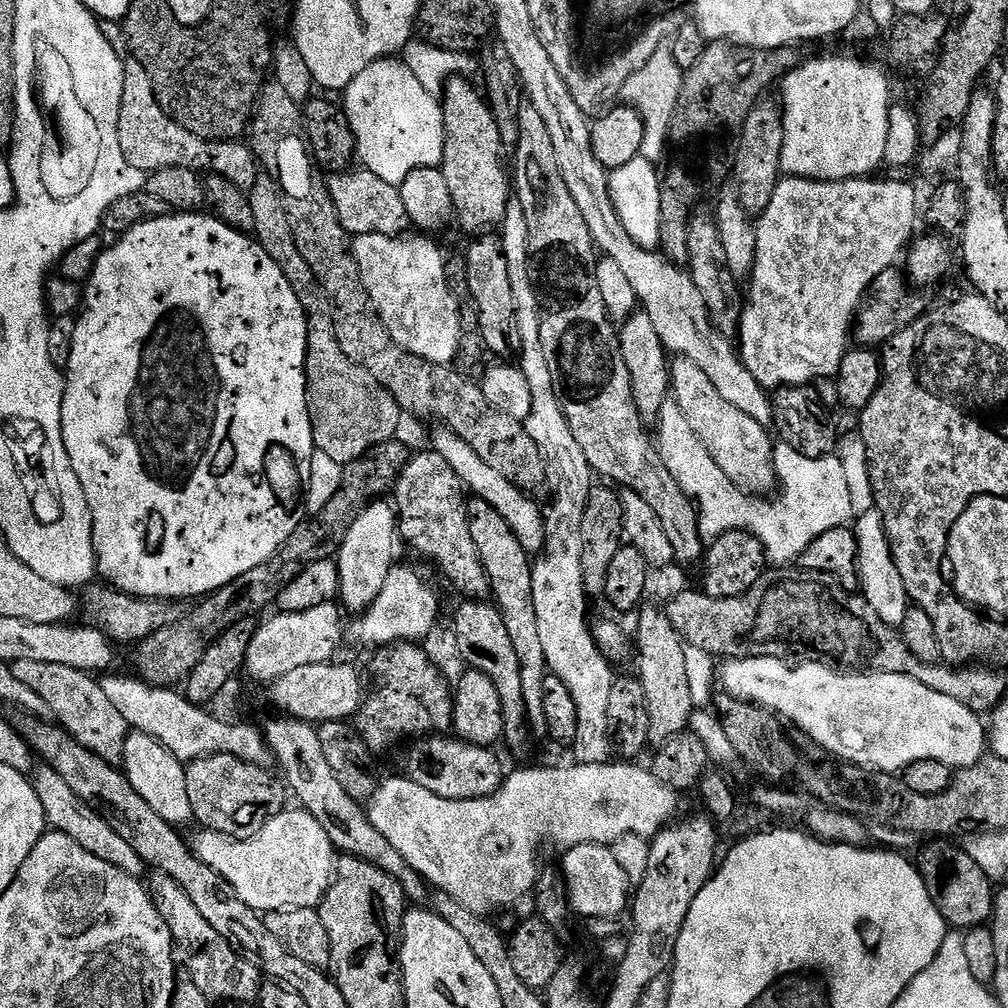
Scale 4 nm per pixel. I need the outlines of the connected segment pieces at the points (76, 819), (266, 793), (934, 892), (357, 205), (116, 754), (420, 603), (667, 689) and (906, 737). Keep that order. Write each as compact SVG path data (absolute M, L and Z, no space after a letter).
M40 766L35 769L34 776L38 802L42 802L44 818L49 829L74 838L74 842L78 842L78 846L82 846L82 850L90 850L90 854L102 858L102 862L110 862L110 866L116 866L118 870L131 876L143 877L146 866L142 862L142 858L138 858L138 853L114 831L114 826L110 826L110 822L106 822L106 818L102 818L100 812L86 802L82 802L82 798L78 798L78 794L74 794L74 790L70 790L70 786L66 786L66 782L62 779L62 774L58 774L58 770Z
M215 753L193 760L184 769L193 821L197 825L200 823L201 829L233 836L236 840L248 840L258 834L264 823L286 808L285 785L275 775L272 777L268 770L228 753Z
M928 842L928 845L920 852L918 867L920 874L924 878L924 883L928 886L928 893L938 906L942 918L953 929L967 930L969 928L979 928L987 925L992 919L994 907L994 882L970 858L967 847L960 848L956 842Z
M341 170L327 181L328 192L332 195L334 210L338 210L340 224L348 232L349 236L355 238L366 234L384 234L386 236L403 236L409 231L410 221L406 214L406 206L402 206L402 198L397 185L390 182L382 182L378 174L367 170Z
M11 661L14 678L26 682L30 690L37 692L46 702L55 723L65 728L86 750L98 754L107 764L119 765L124 758L124 743L129 734L126 719L118 714L102 690L101 681L87 672L79 672L70 666L54 666L54 662Z
M394 566L386 578L386 586L378 594L378 598L369 608L355 617L352 624L352 636L360 644L376 644L375 646L391 646L401 642L420 642L433 635L436 614L440 608L440 600L436 592L412 568Z
M651 602L645 603L636 618L634 648L640 651L638 678L642 682L642 690L646 690L646 714L650 714L648 742L649 745L659 746L670 742L674 734L685 731L689 727L688 719L694 715L683 653L686 641L674 630L663 607L655 608Z
M769 656L728 658L719 665L718 680L721 685L724 683L723 691L727 695L733 696L735 700L746 700L750 704L759 704L761 708L767 708L775 712L781 721L787 722L789 725L792 723L794 727L801 728L818 747L825 748L832 756L837 756L840 759L837 761L844 764L855 764L856 767L865 770L872 769L877 772L900 774L914 762L922 762L923 760L937 760L946 766L950 766L953 770L959 770L974 766L986 755L985 721L983 724L980 721L983 719L977 713L971 712L966 706L962 706L962 702L958 702L954 698L946 698L946 694L938 694L934 690L930 690L930 686L918 682L913 676L903 676L902 674L894 674L893 672L868 672L865 674L860 670L841 670L836 666L815 662L800 662L795 665L797 668L791 668L790 665L791 663L788 660L779 660L778 658L770 658Z

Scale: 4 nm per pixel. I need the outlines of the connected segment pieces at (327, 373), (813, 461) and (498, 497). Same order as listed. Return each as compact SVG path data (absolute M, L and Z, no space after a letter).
M267 174L257 175L252 191L248 193L250 210L254 210L255 239L278 262L282 274L294 286L298 302L302 302L308 315L308 345L304 373L308 383L308 413L312 423L312 437L316 451L334 458L334 462L346 465L366 454L374 446L385 444L397 435L402 413L398 402L383 388L374 377L360 368L338 346L334 334L332 311L326 303L320 283L314 278L306 258L298 254L298 246L292 237L288 217L284 215L284 205L280 185Z
M670 398L662 406L658 431L660 456L699 511L701 537L715 538L728 531L748 532L761 543L769 565L788 566L799 561L818 534L845 527L853 517L875 511L866 446L858 432L841 437L838 455L822 458L806 458L806 454L798 454L788 444L777 443L772 465L776 468L780 497L768 500L772 498L749 494L722 474L698 434L690 430L690 422L678 410L676 400Z
M443 426L437 427L437 429L432 436L431 451L442 454L442 458L446 458L446 462L450 462L454 474L458 474L461 484L473 497L490 502L490 506L494 506L498 510L498 514L502 514L502 518L506 518L510 530L514 530L518 542L522 542L522 546L527 552L530 554L543 553L545 513L542 508L539 508L527 496L529 493L525 489L502 478L502 474L498 470L494 470L494 466L482 462L482 458L478 458L478 454L474 454L474 450L470 450L470 446L466 446L466 442L462 442L462 438L458 438L458 434L454 434Z

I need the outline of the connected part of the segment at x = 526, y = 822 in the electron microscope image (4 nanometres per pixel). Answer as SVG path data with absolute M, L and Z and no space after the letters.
M572 762L569 763L569 768L524 768L521 772L509 771L504 777L504 784L494 795L478 798L477 800L447 800L446 798L438 798L438 794L430 794L430 790L418 786L414 781L407 778L388 780L385 784L383 781L377 787L376 793L372 795L372 799L367 801L366 811L370 822L374 826L374 830L378 830L378 834L382 834L382 838L386 838L386 842L390 842L390 846L394 846L394 850L398 850L398 854L402 854L404 861L421 878L427 881L431 887L433 884L433 889L448 892L450 898L454 898L454 902L462 902L462 906L466 906L466 910L470 910L479 916L487 917L489 914L492 914L488 912L496 912L499 908L504 908L507 904L512 904L515 900L522 899L527 892L529 895L535 889L536 881L542 872L542 867L540 868L540 864L536 859L540 856L540 847L543 844L557 844L560 850L567 850L579 844L607 844L610 846L615 840L622 838L626 834L638 834L639 836L651 838L657 832L662 831L669 821L677 815L675 812L678 793L675 790L667 788L662 782L658 782L656 775L647 767L639 768L636 762L620 763L624 764L615 764L615 762L606 764L577 764Z

